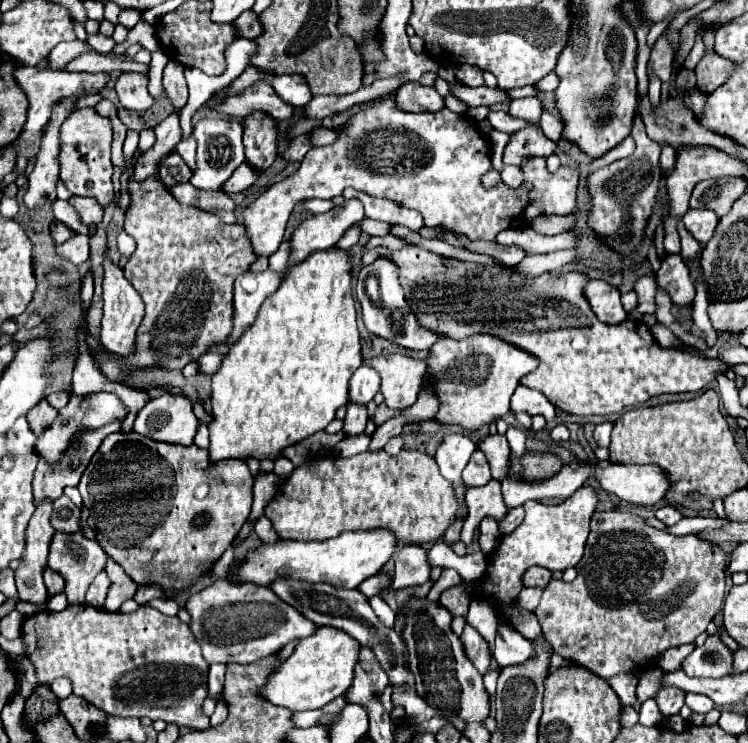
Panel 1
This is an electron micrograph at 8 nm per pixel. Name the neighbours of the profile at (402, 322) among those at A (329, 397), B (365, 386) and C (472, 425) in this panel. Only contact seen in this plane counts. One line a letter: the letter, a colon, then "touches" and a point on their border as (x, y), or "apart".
A: touches (353, 289)
B: apart
C: touches (435, 343)

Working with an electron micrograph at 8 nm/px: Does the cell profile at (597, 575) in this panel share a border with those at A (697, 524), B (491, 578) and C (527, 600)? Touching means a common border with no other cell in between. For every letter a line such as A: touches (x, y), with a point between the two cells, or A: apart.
A: touches (678, 535)
B: touches (586, 540)
C: touches (539, 601)

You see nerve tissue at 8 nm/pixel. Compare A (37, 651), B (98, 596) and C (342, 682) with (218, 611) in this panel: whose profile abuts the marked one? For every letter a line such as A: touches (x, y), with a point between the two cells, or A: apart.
A: touches (199, 644)
B: apart
C: touches (311, 635)

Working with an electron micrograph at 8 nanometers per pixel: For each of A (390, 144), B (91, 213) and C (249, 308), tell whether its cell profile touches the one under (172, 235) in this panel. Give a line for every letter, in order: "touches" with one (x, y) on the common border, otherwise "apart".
A: touches (249, 241)
B: apart
C: touches (233, 305)

